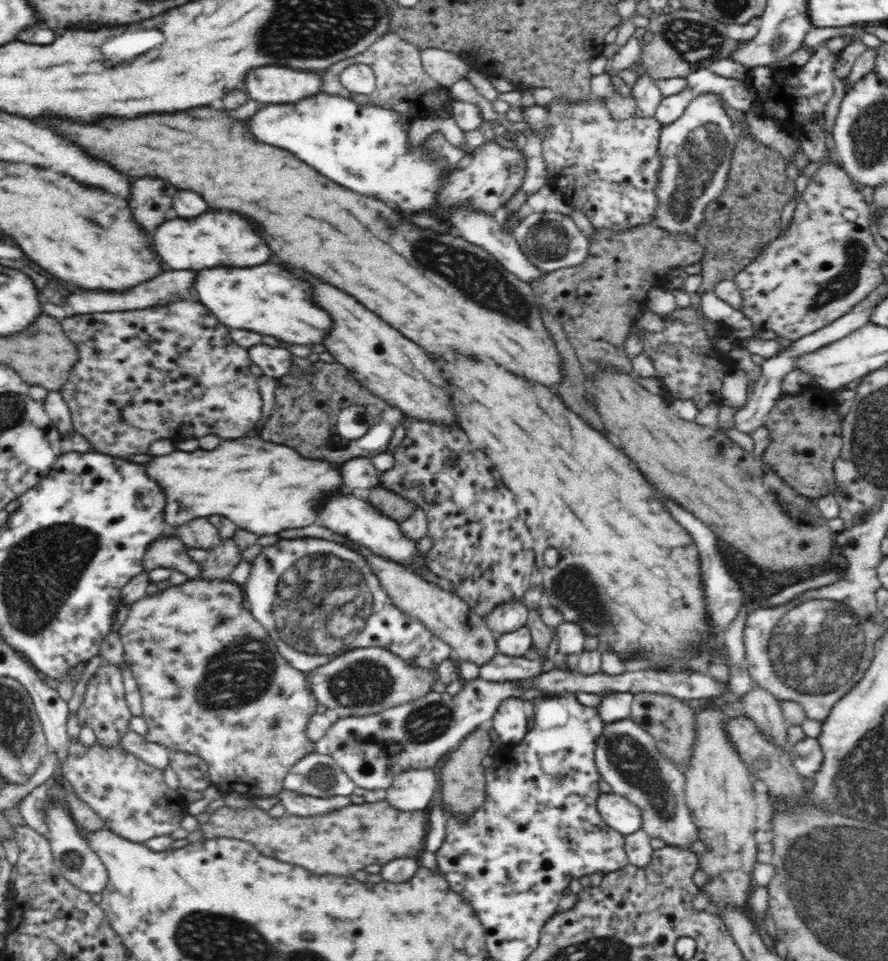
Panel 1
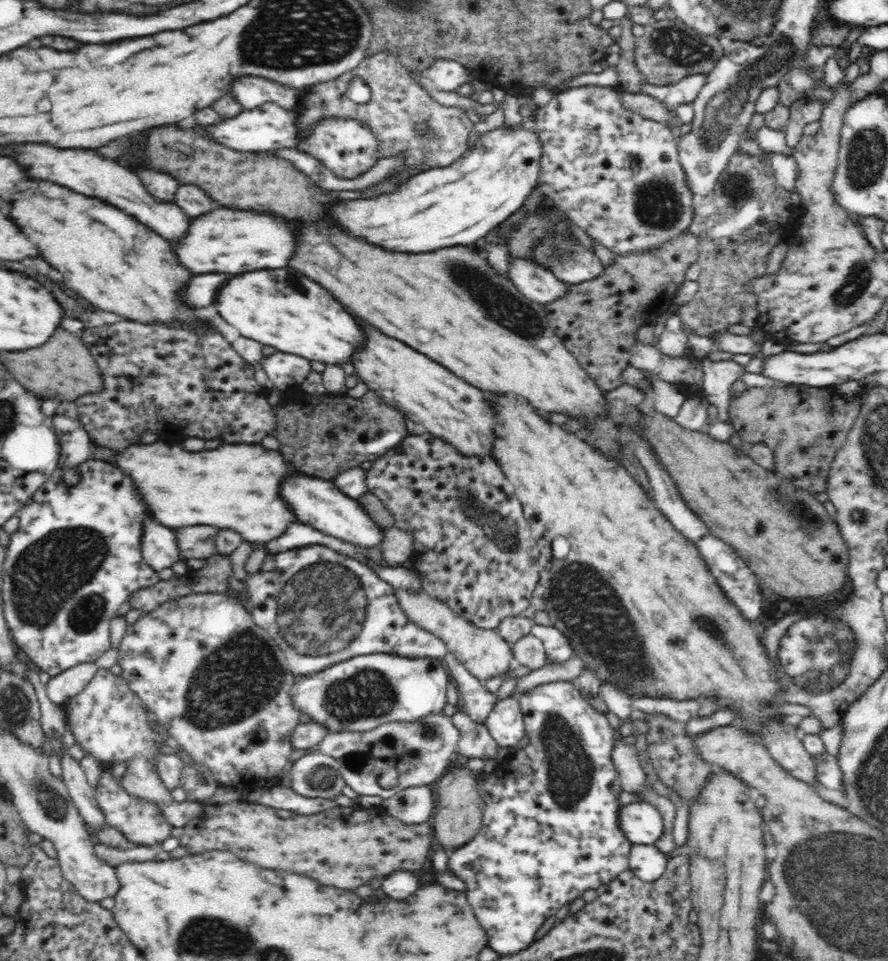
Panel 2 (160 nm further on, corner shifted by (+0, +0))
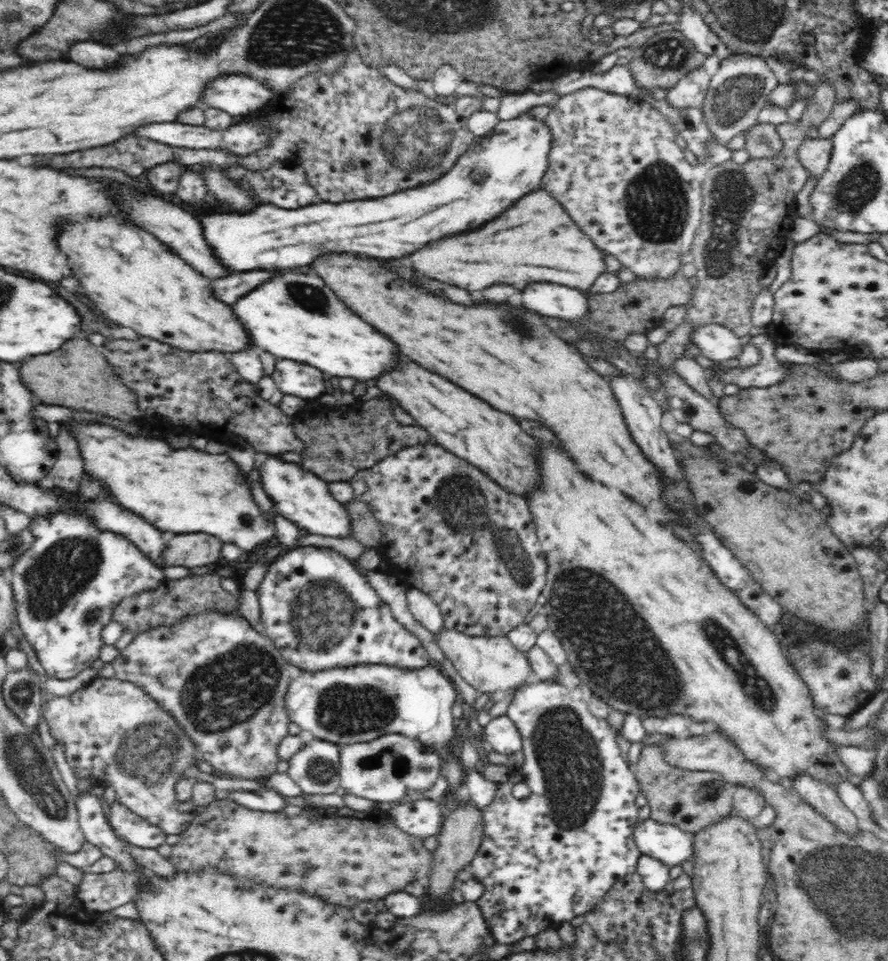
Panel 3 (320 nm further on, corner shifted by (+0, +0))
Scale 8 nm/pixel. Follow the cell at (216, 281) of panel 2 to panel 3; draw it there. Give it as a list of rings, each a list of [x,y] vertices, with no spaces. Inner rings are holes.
[[[252,270],[252,272],[240,272],[240,274],[232,274],[226,280],[214,280],[212,288],[218,296],[218,300],[226,302],[226,304],[234,304],[238,298],[246,296],[250,290],[256,290],[258,286],[262,286],[262,282],[274,278],[278,272],[276,270]]]

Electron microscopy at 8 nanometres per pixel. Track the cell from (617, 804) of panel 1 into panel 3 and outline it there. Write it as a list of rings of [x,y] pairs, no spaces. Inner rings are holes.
[[[651,818],[636,822],[634,839],[641,854],[650,856],[668,867],[692,859],[694,834],[671,824],[660,824]]]

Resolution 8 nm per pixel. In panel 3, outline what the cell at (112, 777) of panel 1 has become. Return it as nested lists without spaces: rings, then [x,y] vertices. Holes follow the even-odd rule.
[[[116,800],[110,805],[108,822],[117,836],[130,846],[156,849],[166,843],[167,834],[161,828],[150,824]]]

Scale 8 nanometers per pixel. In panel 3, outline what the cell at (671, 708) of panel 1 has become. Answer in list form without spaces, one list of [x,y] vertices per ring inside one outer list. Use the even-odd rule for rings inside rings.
[[[643,743],[638,747],[640,756],[638,762],[633,768],[637,781],[639,782],[639,790],[646,798],[651,813],[649,818],[659,822],[660,824],[671,824],[680,828],[680,830],[689,833],[698,832],[706,826],[710,826],[712,822],[718,822],[726,816],[730,816],[733,810],[733,783],[729,783],[721,774],[715,772],[707,772],[706,770],[682,770],[668,764],[663,757],[663,751],[656,744]]]

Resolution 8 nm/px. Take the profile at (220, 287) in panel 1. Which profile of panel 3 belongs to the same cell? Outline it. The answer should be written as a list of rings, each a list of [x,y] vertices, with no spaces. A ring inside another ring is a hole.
[[[296,270],[284,272],[272,282],[266,282],[254,292],[250,292],[246,298],[240,298],[234,304],[234,312],[248,330],[251,344],[255,348],[258,346],[259,351],[263,350],[274,355],[277,360],[304,362],[323,373],[328,372],[331,376],[354,380],[374,380],[380,374],[390,372],[400,362],[394,342],[390,342],[390,338],[374,330],[374,326],[358,318],[358,314],[354,314],[348,306],[344,306],[344,302],[318,276],[302,274]]]

